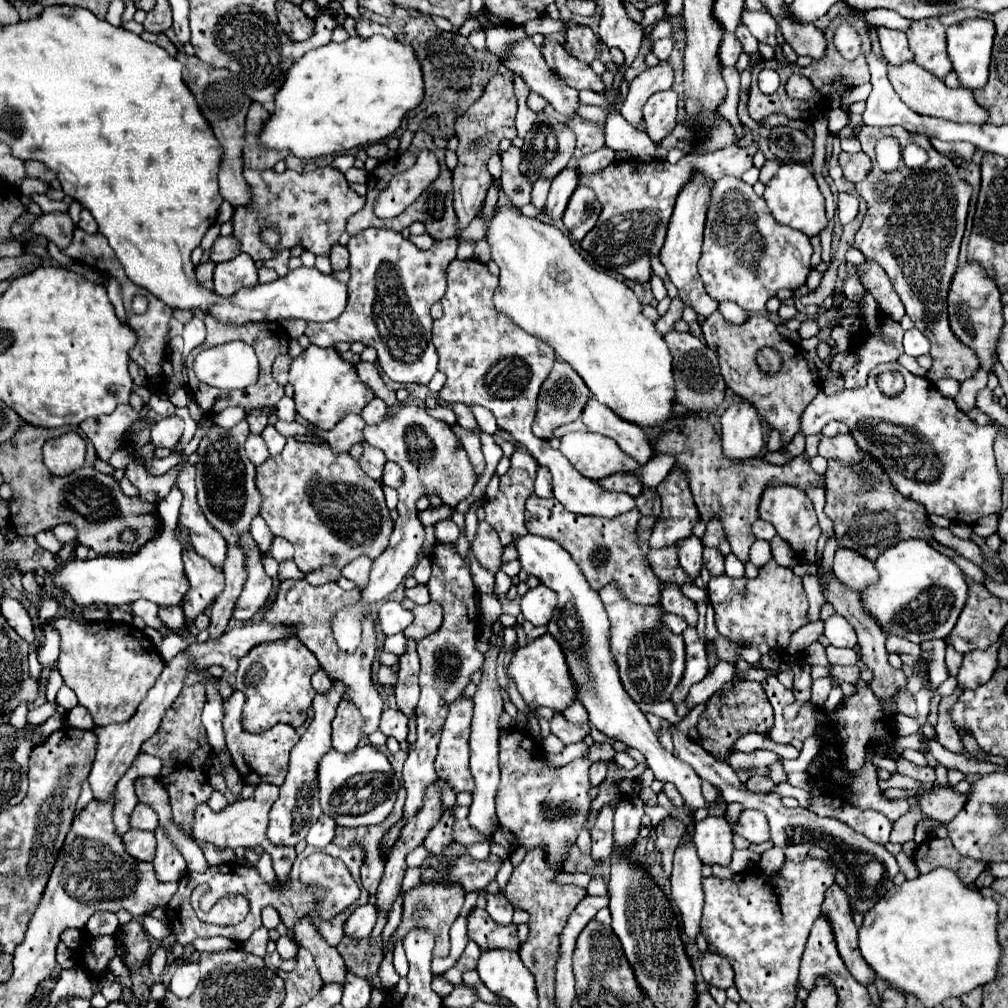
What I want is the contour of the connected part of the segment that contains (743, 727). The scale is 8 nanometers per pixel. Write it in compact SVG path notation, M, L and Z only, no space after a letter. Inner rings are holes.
M732 681L730 685L724 685L722 691L718 691L708 699L708 707L698 721L700 745L710 755L724 761L732 753L732 745L734 745L732 741L736 741L744 733L752 733L752 731L764 733L768 731L768 727L772 727L772 721L774 721L772 705L762 685L756 681Z

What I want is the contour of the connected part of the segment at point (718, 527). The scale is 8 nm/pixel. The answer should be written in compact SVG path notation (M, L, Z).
M716 519L716 523L708 521L706 533L702 537L702 543L706 547L718 547L722 551L722 555L730 553L730 547L728 547L728 541L726 541L726 533L724 533L724 527L722 527L720 519Z

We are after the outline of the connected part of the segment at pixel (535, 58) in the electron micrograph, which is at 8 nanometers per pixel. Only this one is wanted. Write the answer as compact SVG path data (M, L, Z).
M528 39L512 51L512 59L504 59L504 65L512 71L522 75L526 85L550 101L550 105L562 113L564 117L576 115L576 103L578 103L578 91L568 87L544 61L544 55L540 49Z

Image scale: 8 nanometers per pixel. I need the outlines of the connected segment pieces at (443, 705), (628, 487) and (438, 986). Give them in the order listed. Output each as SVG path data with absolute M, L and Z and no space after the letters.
M438 545L432 557L432 575L426 583L430 589L430 599L440 603L444 609L444 621L438 631L426 635L418 641L420 655L420 701L416 707L418 715L418 739L410 747L410 755L404 763L404 787L408 791L408 799L404 805L404 819L414 815L420 809L424 799L424 789L438 775L434 771L436 747L440 743L440 733L444 721L448 717L450 705L464 697L464 687L470 685L472 673L482 669L484 655L476 649L478 637L478 617L476 617L476 587L472 583L472 575L466 569L462 557L452 549L452 545Z
M618 473L618 475L608 475L606 479L598 479L596 481L604 491L624 491L632 497L640 495L640 481L636 481L636 477L626 475L626 473Z
M435 975L431 983L432 990L441 998L447 997L453 991L453 985L450 984L444 977Z

